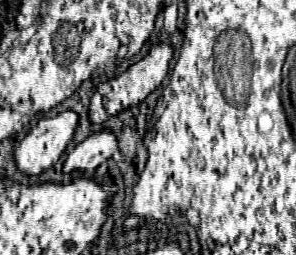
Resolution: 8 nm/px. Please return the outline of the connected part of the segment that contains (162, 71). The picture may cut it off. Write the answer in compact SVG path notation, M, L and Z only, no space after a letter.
M159 43L141 61L133 63L125 73L117 75L115 79L109 79L105 83L99 83L95 89L95 95L91 97L91 109L89 109L91 123L103 123L111 115L115 115L115 113L119 113L131 105L139 105L151 91L155 91L161 85L161 81L165 79L165 75L169 71L171 59L173 59L173 45L171 43Z

